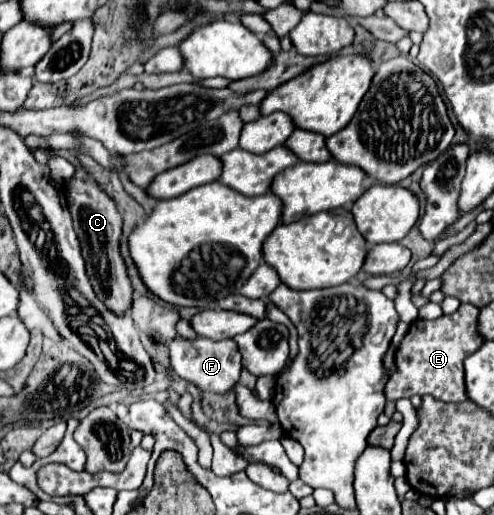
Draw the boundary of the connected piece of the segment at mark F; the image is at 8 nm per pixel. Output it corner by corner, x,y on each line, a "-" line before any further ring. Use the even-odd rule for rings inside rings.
175,338
169,344
169,366
175,376
179,376
185,382
191,382
203,392
213,394
227,394
233,390
233,386
239,382
241,374
241,356
237,350
237,344
233,340
209,340
209,338
-
225,344
231,344
231,348
223,348

